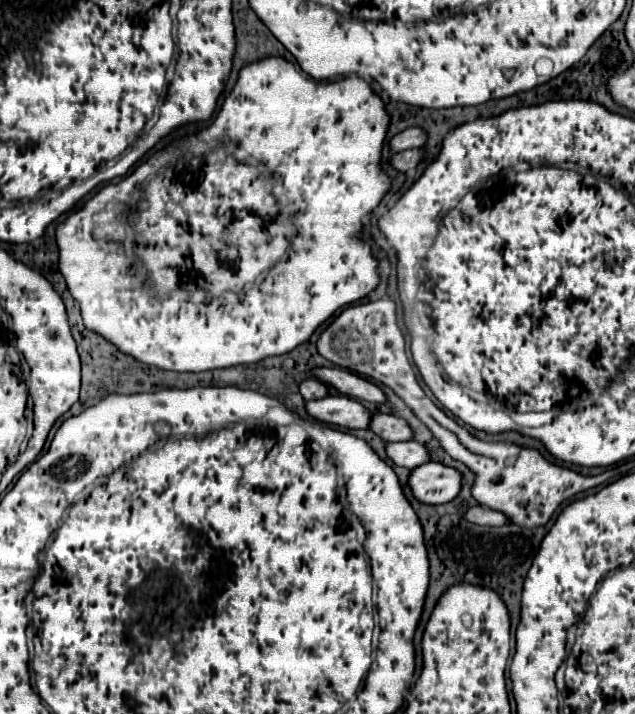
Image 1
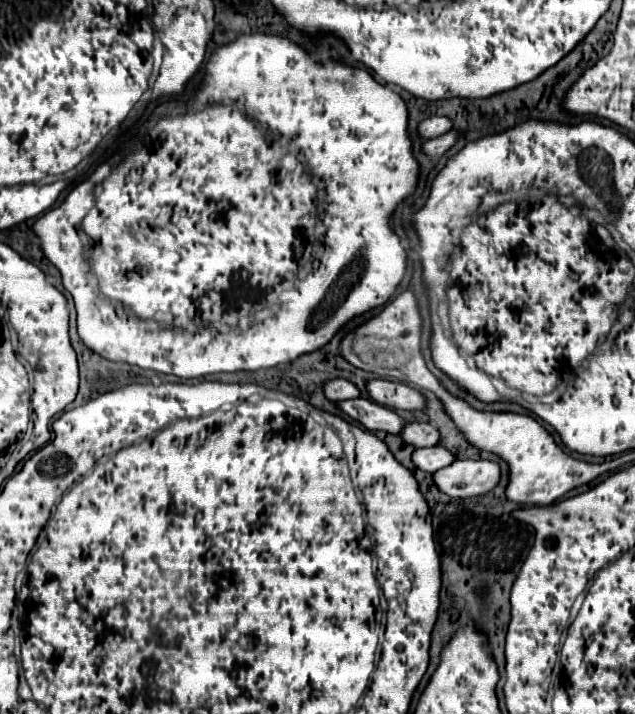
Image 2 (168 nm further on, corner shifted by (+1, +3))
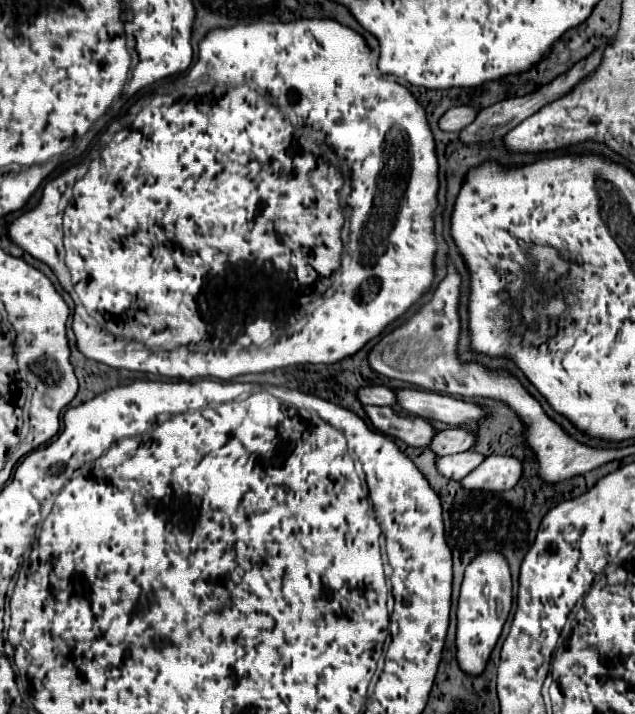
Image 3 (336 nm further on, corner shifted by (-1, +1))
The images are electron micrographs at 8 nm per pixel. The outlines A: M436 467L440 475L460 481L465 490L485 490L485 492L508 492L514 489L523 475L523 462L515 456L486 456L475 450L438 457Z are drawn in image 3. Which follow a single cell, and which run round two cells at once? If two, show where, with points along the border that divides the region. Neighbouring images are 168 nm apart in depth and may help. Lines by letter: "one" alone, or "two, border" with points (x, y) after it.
A: two, border (486, 456), (473, 469), (460, 481)

